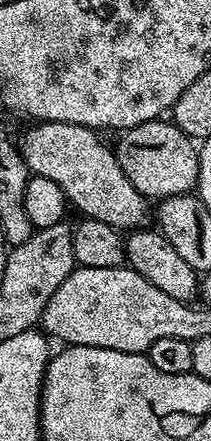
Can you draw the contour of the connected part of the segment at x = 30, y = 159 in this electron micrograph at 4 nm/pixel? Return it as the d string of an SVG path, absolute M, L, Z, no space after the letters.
M43 121L32 125L24 135L24 143L19 144L29 172L38 177L47 177L49 181L58 181L62 193L68 198L73 208L77 207L81 216L98 221L106 221L106 225L115 227L121 233L131 233L143 228L150 219L150 203L134 185L130 185L130 177L122 173L122 165L118 165L115 150L99 139L97 132L90 127L74 125L73 123L46 123Z

